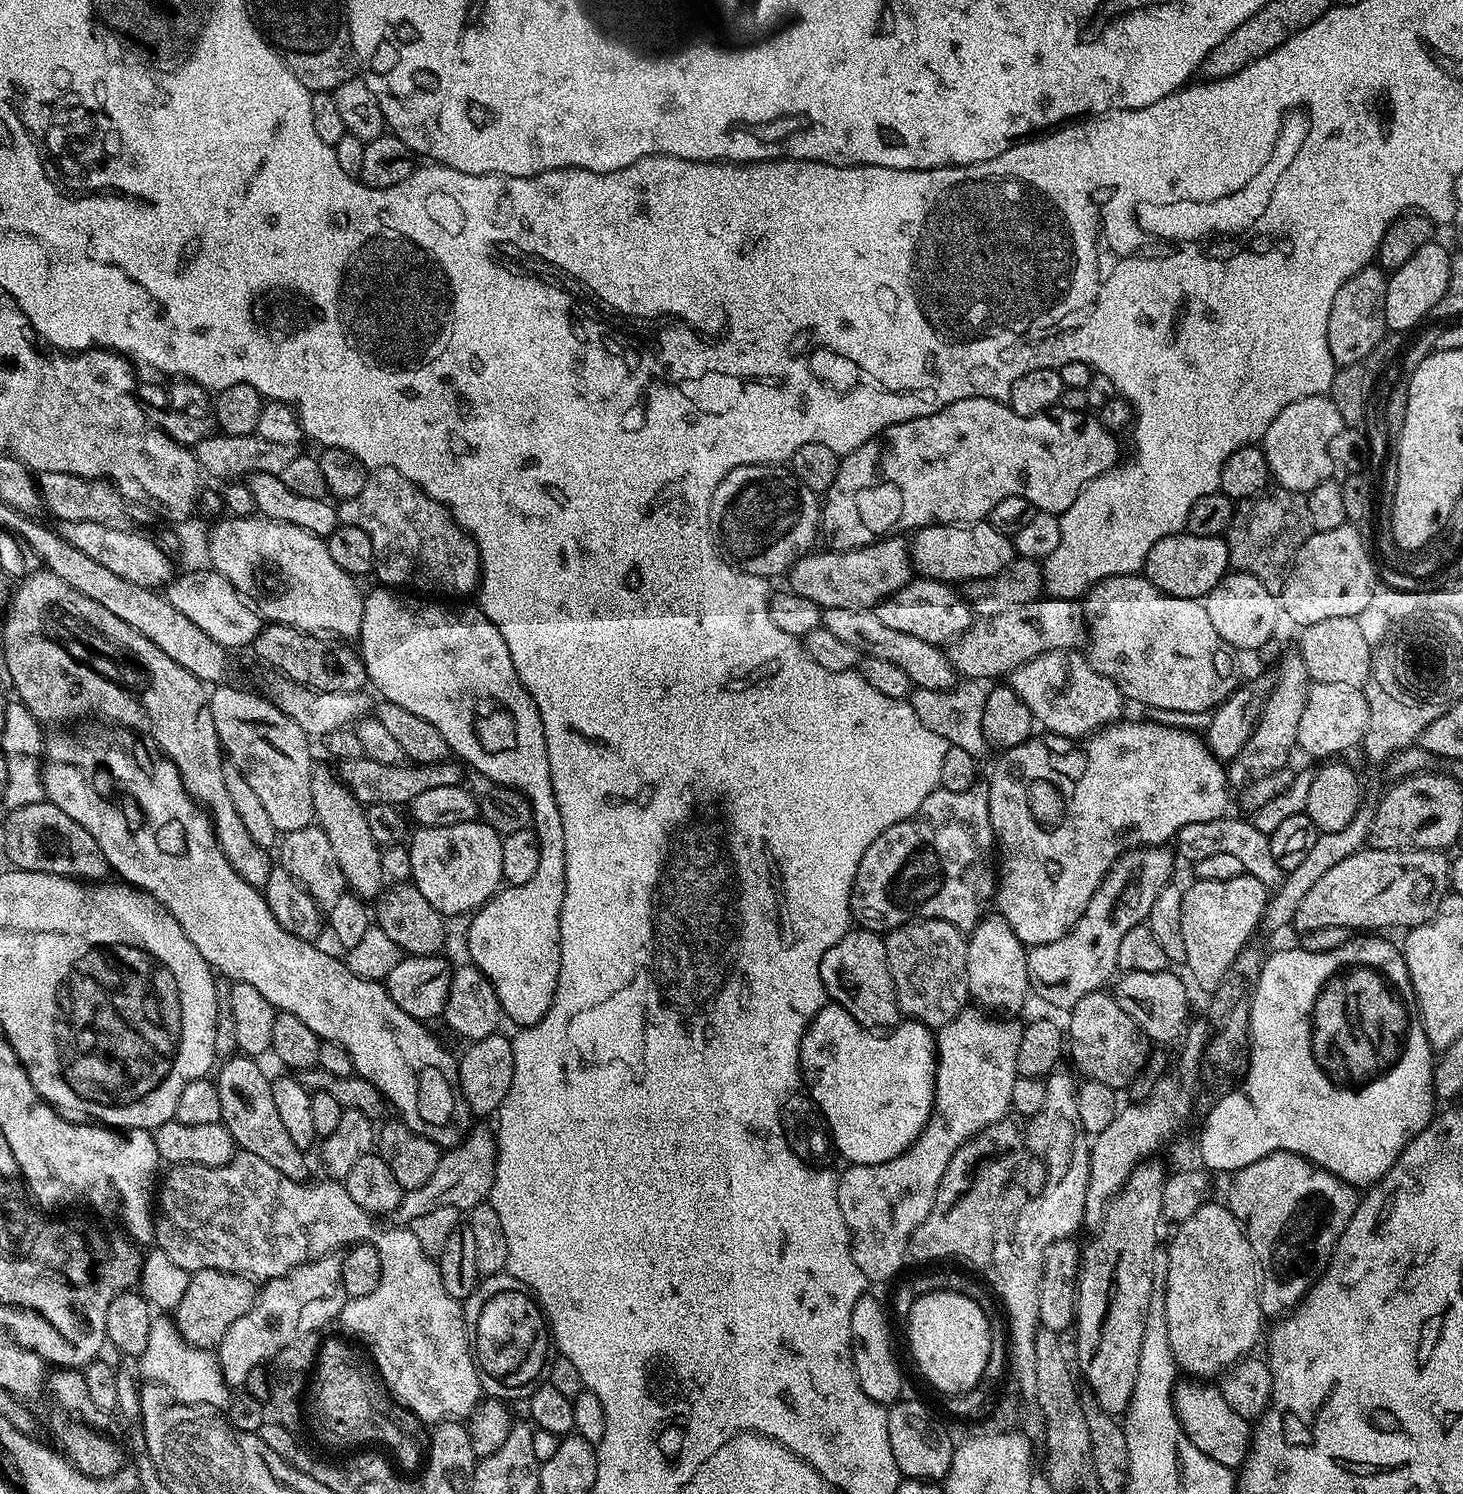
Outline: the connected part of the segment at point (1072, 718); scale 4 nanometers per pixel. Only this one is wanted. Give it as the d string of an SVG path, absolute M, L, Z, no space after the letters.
M1080 650L1047 652L1018 666L1010 673L1010 687L1026 702L1033 721L1056 738L1087 738L1125 715L1126 701L1121 692L1114 682L1092 668Z

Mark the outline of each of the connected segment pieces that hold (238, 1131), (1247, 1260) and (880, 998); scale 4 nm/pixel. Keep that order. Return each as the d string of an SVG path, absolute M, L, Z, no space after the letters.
M234 1054L225 1060L227 1061L224 1064L222 1062L219 1065L220 1070L217 1069L218 1078L215 1077L214 1083L221 1099L221 1121L230 1130L237 1147L261 1158L292 1181L307 1181L310 1170L305 1158L307 1155L291 1140L282 1118L279 1117L275 1108L271 1077L266 1076L259 1065L261 1063L253 1057Z
M1203 1203L1200 1208L1194 1210L1194 1214L1191 1214L1190 1218L1180 1222L1175 1230L1177 1232L1172 1236L1172 1245L1169 1246L1168 1257L1166 1257L1168 1266L1168 1273L1166 1274L1166 1330L1170 1330L1170 1350L1174 1350L1176 1367L1181 1373L1192 1378L1214 1378L1210 1376L1216 1375L1216 1377L1219 1377L1233 1364L1245 1359L1251 1353L1248 1351L1255 1346L1256 1339L1260 1336L1262 1313L1260 1311L1260 1280L1258 1279L1256 1255L1250 1246L1248 1233L1243 1223L1223 1203Z
M867 928L849 930L830 950L826 950L820 963L820 973L828 1000L842 1006L863 1028L888 1030L901 1019L896 987L890 974L884 940Z

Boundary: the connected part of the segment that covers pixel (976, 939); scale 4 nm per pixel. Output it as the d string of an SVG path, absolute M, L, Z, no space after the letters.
M999 914L985 915L967 937L966 978L969 997L981 1009L992 1014L1020 1014L1024 999L1030 996L1028 986L1028 948L1010 930L1010 922Z

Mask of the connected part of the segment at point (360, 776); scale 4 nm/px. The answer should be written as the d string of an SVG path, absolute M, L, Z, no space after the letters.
M362 755L356 760L339 761L338 775L340 781L354 794L354 798L358 798L360 804L408 806L411 805L415 796L422 794L422 790L431 790L433 786L454 786L461 783L465 779L463 777L465 769L459 763L456 763L457 765L452 763L456 762L418 765L411 762L387 764L386 762L374 762Z

